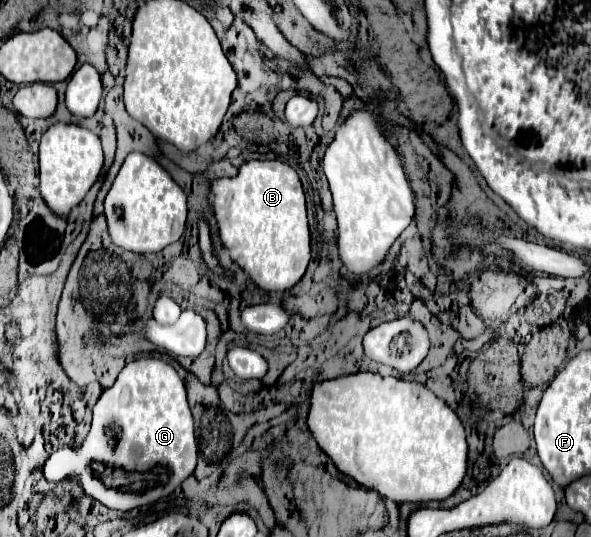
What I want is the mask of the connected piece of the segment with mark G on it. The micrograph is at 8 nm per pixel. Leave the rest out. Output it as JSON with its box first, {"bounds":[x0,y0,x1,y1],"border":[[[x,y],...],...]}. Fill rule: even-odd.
{"bounds":[43,357,199,511],"border":[[[141,357],[141,359],[129,361],[119,373],[115,385],[103,391],[101,399],[97,401],[93,409],[93,427],[85,443],[79,449],[59,449],[57,453],[53,453],[43,465],[43,473],[47,481],[53,481],[53,483],[73,475],[79,479],[81,487],[85,489],[89,497],[101,501],[109,509],[131,511],[133,507],[141,507],[141,505],[147,505],[147,503],[153,503],[157,499],[171,495],[175,487],[181,485],[193,473],[197,465],[197,451],[199,449],[197,449],[197,439],[195,439],[195,429],[193,429],[193,415],[187,405],[183,379],[163,359]],[[113,431],[119,433],[117,441],[113,437]],[[97,459],[103,459],[103,463],[111,465],[111,473],[131,473],[129,483],[125,481],[125,487],[119,487],[119,489],[105,485],[91,469],[91,463]]]}

